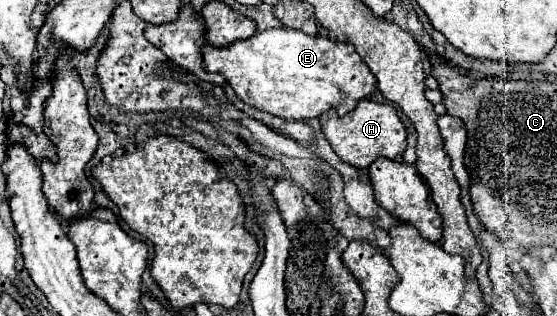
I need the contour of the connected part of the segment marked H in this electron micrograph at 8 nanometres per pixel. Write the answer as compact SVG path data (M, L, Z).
M364 99L358 103L354 111L350 111L344 117L338 117L336 111L326 111L320 115L320 125L330 141L336 155L358 169L368 169L378 157L396 159L406 149L406 127L402 125L396 109L390 103L376 103L370 99Z

